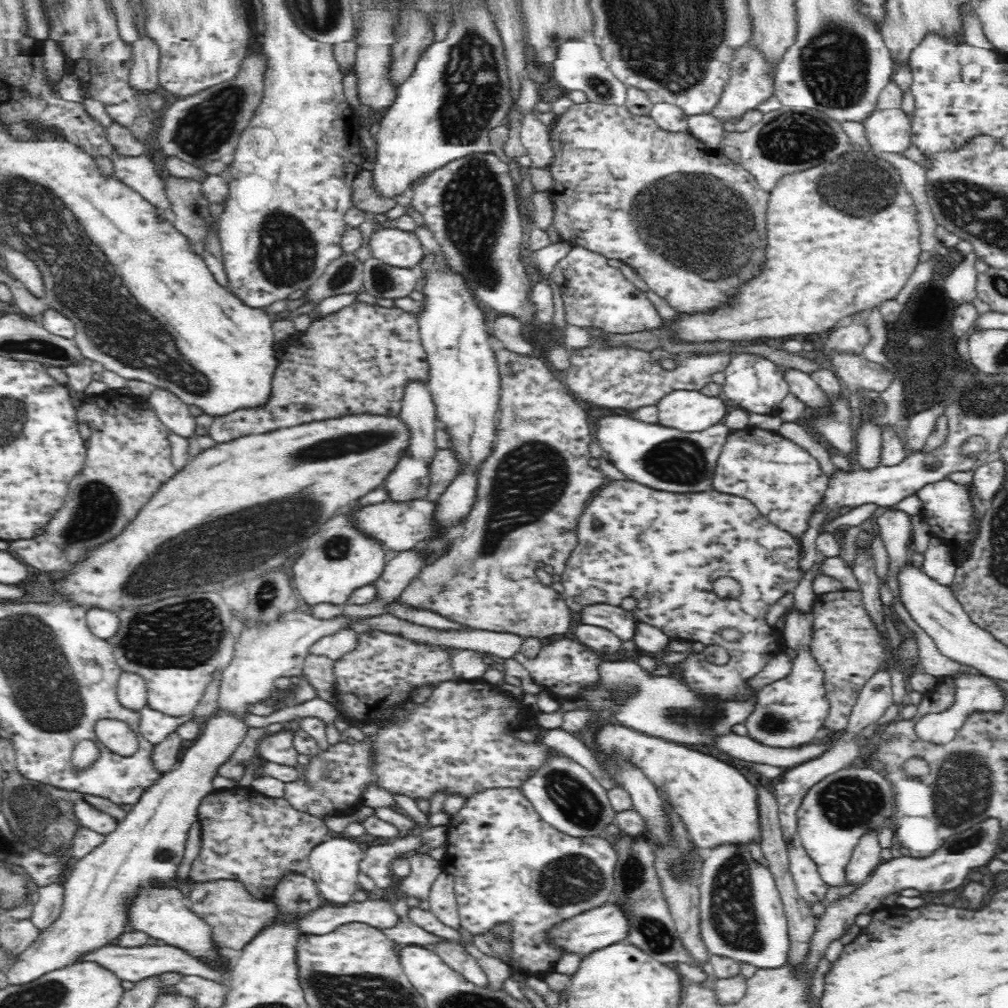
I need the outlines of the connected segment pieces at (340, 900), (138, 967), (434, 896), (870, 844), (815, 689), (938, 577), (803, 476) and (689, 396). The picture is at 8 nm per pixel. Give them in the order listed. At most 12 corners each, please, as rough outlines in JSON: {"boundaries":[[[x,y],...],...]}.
{"boundaries":[[[347,835],[321,842],[308,876],[323,904],[352,902],[364,851]],[[111,942],[79,953],[133,983],[164,972],[220,983],[226,973],[178,947]],[[442,872],[430,888],[428,911],[460,930],[453,877]],[[878,831],[861,836],[844,884],[864,883],[883,856]],[[784,613],[790,674],[764,684],[742,726],[775,748],[811,744],[830,703],[808,615]],[[933,536],[920,569],[947,587],[957,566],[948,542]],[[729,433],[713,476],[797,538],[829,476],[780,434]],[[673,390],[658,404],[658,424],[700,432],[732,409],[722,397]]]}

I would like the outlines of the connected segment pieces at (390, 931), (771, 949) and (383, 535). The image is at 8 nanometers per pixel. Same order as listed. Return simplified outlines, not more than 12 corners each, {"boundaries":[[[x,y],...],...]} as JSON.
{"boundaries":[[[406,897],[393,906],[399,916],[382,932],[395,944],[425,947],[447,940],[412,922]],[[747,846],[702,860],[709,955],[788,963],[780,893]],[[392,497],[354,512],[360,535],[410,551],[431,536],[434,502]]]}

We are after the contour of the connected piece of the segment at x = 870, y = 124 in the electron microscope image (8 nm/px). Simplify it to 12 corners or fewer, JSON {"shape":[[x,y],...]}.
{"shape":[[901,108],[876,109],[862,121],[873,152],[910,148],[910,119]]}

